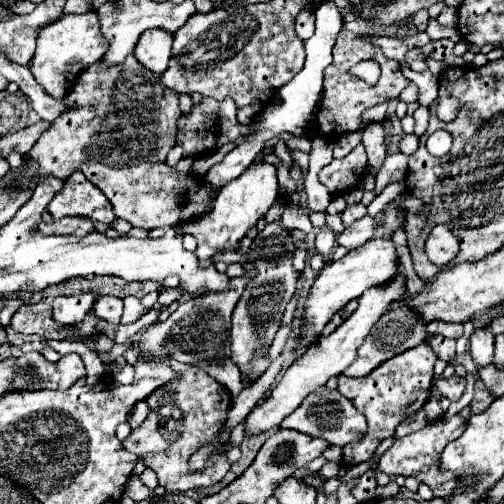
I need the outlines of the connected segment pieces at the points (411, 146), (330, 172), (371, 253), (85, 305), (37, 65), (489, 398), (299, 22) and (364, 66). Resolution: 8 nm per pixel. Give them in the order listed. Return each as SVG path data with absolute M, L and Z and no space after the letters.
M415 134L405 135L399 143L399 150L405 155L413 154L419 146L419 138Z
M358 144L346 158L334 158L328 166L322 168L320 172L320 182L332 192L346 192L352 188L362 174L366 172L368 160L366 160L366 150L362 144Z
M372 238L364 246L350 250L344 258L324 266L320 276L316 278L314 286L310 288L310 294L306 296L306 310L304 310L304 318L302 318L300 340L314 338L316 334L320 334L322 328L326 326L326 322L330 322L330 318L340 308L344 308L350 300L362 296L368 288L386 286L388 282L392 282L392 278L396 278L396 274L398 274L398 264L400 264L400 256L398 256L396 244L392 240L390 238Z
M80 294L80 296L60 296L54 300L54 320L60 324L76 324L80 322L94 306L96 294Z
M89 11L83 14L68 14L62 20L46 26L38 36L36 54L32 58L32 74L36 82L48 92L52 98L64 98L70 90L76 78L84 68L90 64L100 62L100 56L108 50L109 42L100 32L100 22L96 12Z
M478 378L476 386L474 386L474 400L470 404L470 414L480 414L484 412L496 398L490 394L490 390L486 390L484 382Z
M304 10L296 18L296 34L300 40L308 40L314 34L314 16L310 10Z
M366 60L366 62L356 64L356 66L352 68L352 74L354 74L354 76L360 76L360 78L366 80L368 84L374 84L374 82L378 80L378 76L380 76L380 66L378 66L376 62L372 62L372 60Z

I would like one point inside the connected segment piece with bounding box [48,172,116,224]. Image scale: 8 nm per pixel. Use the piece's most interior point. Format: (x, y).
(79, 197)

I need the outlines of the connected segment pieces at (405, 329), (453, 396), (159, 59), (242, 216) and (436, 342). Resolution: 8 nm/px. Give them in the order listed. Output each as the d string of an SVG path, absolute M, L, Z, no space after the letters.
M396 304L390 312L386 312L372 328L372 332L366 336L364 344L358 348L358 354L356 354L356 360L350 364L350 368L346 368L342 374L344 376L352 376L352 378L358 378L358 376L366 376L370 374L374 368L378 368L380 364L384 364L386 360L390 360L392 356L396 356L398 352L406 352L414 346L418 346L420 342L428 340L426 336L426 326L420 324L420 318L416 316L414 310L402 306L402 304Z
M456 374L450 376L450 378L442 378L442 376L438 376L438 378L434 380L434 386L440 390L442 396L446 396L450 402L454 402L454 400L458 400L458 398L464 394L466 380L460 378L460 376L456 376Z
M158 28L148 30L140 36L134 54L140 60L140 64L144 64L148 70L162 74L168 68L170 48L172 48L172 34Z
M254 162L250 168L246 168L236 180L230 180L218 194L218 198L212 204L212 212L204 216L194 226L188 226L188 234L192 234L198 242L196 256L200 260L202 268L208 268L214 264L216 252L224 250L238 250L242 238L258 224L258 220L270 210L274 200L278 198L278 180L276 180L276 168L266 162Z
M436 334L430 338L430 346L432 350L436 352L438 358L446 360L446 362L452 362L454 356L456 356L456 340L450 340L450 338L444 338L442 334Z

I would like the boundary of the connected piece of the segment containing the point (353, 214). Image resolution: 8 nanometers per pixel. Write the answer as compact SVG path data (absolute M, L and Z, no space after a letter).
M354 204L354 206L346 206L346 210L340 214L342 216L342 224L350 226L352 222L360 220L366 214L366 206L364 204Z

